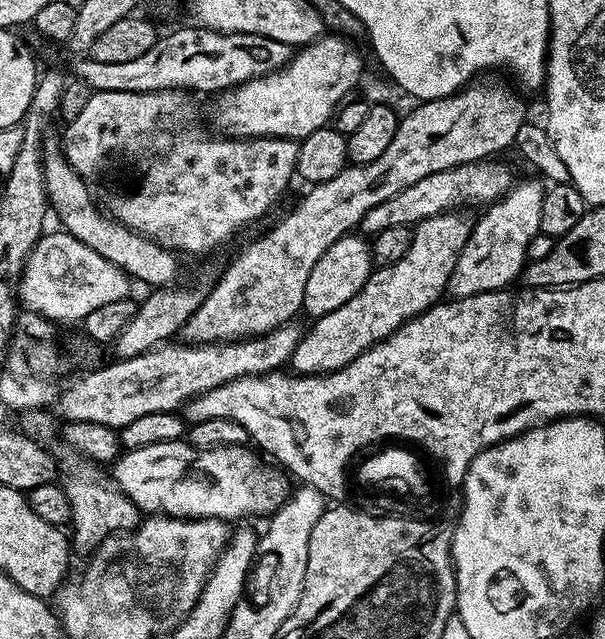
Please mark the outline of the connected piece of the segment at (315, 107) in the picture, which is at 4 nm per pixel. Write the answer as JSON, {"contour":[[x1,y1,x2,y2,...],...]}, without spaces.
{"contour":[[325,34,312,44,303,45,293,55,289,64,265,76,256,76,236,88,227,89,215,97,216,109,212,112,212,124,217,133,229,138,251,138,253,136,277,136,297,142,304,140,314,130,325,127,332,119,334,106,342,94,353,91,361,83,360,71,364,60,360,52,351,44,351,39,343,35]]}

